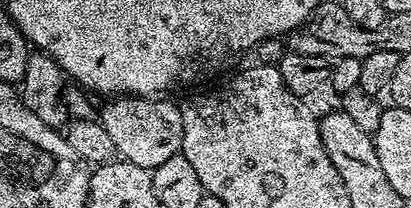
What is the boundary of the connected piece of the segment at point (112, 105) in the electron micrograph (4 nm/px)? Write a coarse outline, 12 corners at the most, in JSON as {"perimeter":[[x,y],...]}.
{"perimeter":[[112,96],[98,120],[117,155],[149,172],[182,148],[167,97]]}

